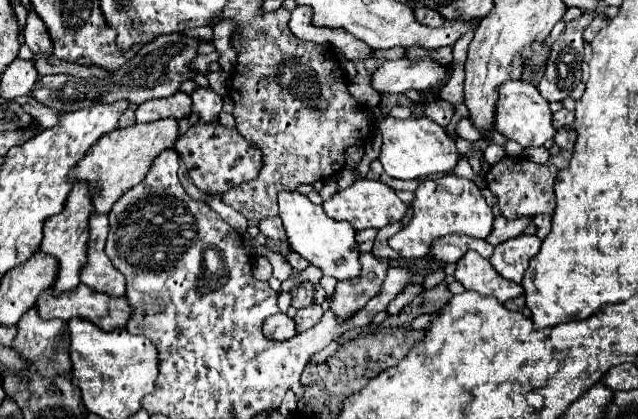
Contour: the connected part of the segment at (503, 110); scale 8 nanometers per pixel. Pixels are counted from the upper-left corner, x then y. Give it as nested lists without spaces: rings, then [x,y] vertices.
[[[509,80],[501,86],[497,100],[497,114],[495,114],[495,130],[505,134],[509,140],[519,142],[523,148],[543,146],[547,140],[553,140],[557,134],[549,102],[543,100],[535,84],[523,80]]]

